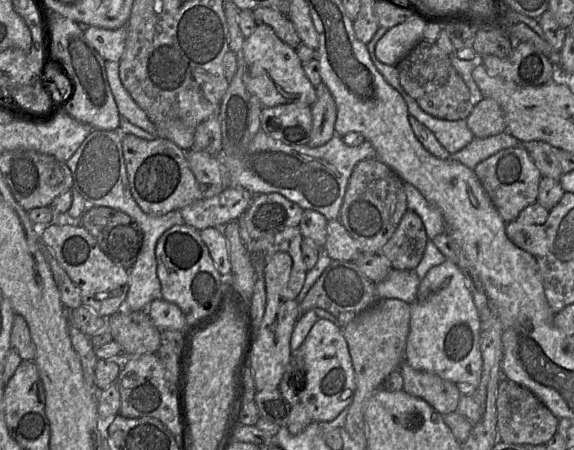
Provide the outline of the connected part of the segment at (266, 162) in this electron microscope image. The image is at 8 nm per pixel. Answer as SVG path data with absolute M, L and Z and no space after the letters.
M260 129L236 153L226 153L221 149L216 157L227 171L230 186L242 187L253 195L280 193L303 210L318 211L329 221L339 219L347 184L355 165L362 160L376 158L376 151L368 140L353 147L345 144L337 134L318 147L289 145Z

